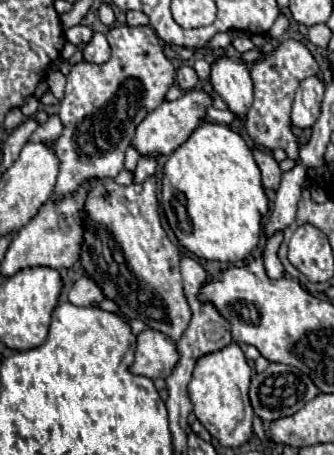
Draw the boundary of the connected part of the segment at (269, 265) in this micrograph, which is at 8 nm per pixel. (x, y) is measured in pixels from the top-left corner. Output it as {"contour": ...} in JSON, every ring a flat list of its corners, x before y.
{"contour":[[279,232,279,234,275,234,273,238,267,240,265,250,263,250,265,252,265,270,267,270,267,274,271,278,281,278,285,274,285,268,283,268,283,264,277,258,277,248,279,248,281,240,283,240,283,234]]}

